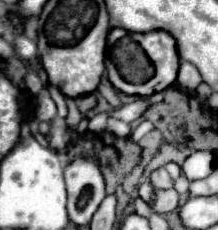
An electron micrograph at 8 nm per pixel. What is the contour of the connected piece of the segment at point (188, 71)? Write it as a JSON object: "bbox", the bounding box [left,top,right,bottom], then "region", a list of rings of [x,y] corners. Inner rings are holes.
{"bbox":[177,61,201,91],"region":[[[181,61],[177,83],[179,83],[179,87],[183,87],[183,89],[195,91],[197,85],[201,83],[201,73],[197,71],[195,65],[191,65],[191,63],[187,63],[187,61]]]}

